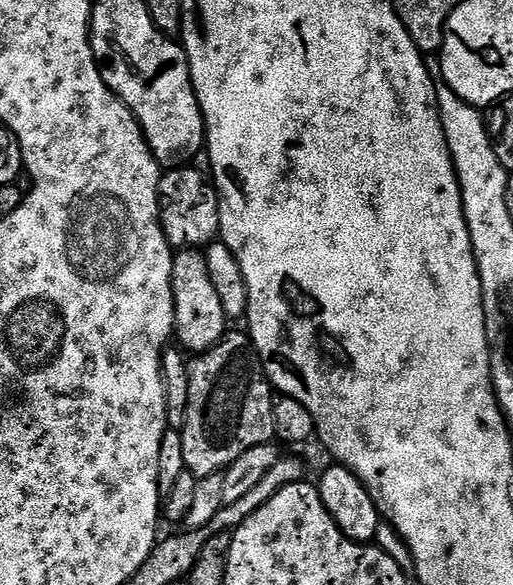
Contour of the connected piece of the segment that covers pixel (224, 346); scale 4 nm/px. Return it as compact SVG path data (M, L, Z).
M228 331L208 352L196 355L187 372L187 409L183 412L183 467L192 476L213 476L222 473L233 460L241 458L253 446L275 440L273 426L273 389L259 367L248 337L242 331Z

